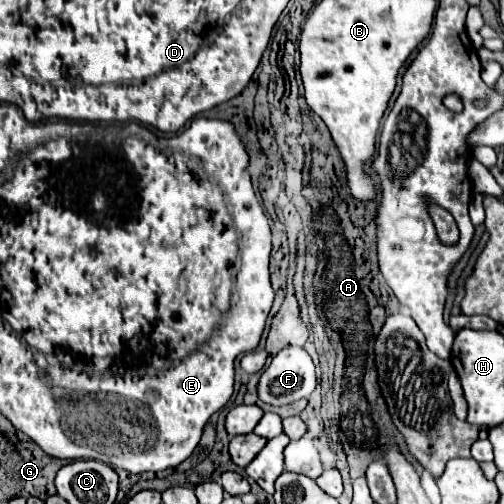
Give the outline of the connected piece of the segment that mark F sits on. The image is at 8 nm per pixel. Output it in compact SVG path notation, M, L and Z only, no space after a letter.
M289 347L279 351L271 365L261 373L257 395L263 403L281 407L303 397L315 389L315 365L303 347Z

